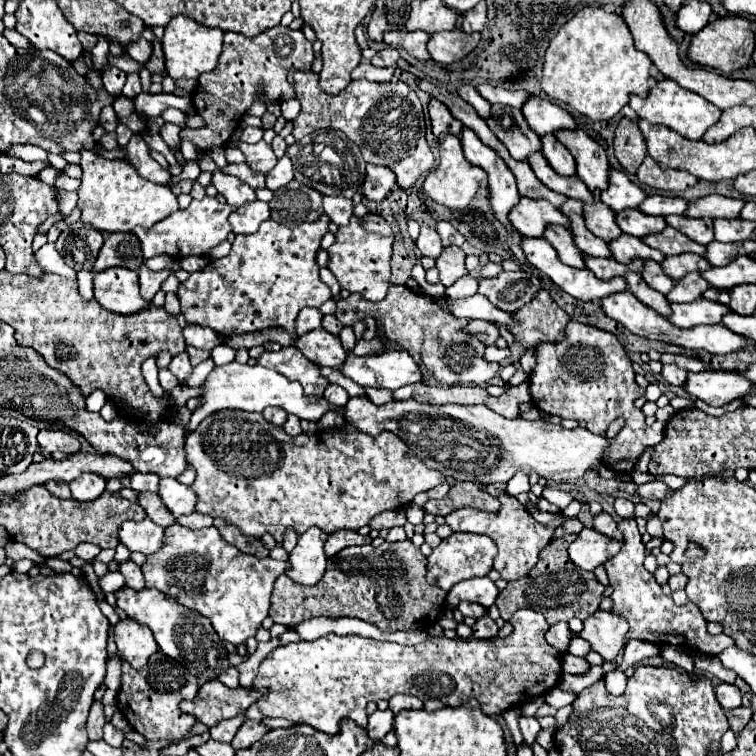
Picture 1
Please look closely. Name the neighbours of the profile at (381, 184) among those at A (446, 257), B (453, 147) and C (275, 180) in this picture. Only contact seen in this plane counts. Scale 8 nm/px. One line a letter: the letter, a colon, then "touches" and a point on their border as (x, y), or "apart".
A: apart
B: apart
C: apart

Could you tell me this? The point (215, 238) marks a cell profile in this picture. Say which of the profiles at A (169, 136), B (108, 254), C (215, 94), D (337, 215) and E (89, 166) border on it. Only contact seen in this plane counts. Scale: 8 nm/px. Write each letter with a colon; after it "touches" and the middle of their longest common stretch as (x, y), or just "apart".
A: apart
B: touches (140, 244)
C: apart
D: apart
E: touches (155, 222)

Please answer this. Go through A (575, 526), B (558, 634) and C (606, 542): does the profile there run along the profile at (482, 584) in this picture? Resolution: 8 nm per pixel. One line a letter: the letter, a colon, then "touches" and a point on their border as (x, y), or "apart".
A: apart
B: apart
C: apart

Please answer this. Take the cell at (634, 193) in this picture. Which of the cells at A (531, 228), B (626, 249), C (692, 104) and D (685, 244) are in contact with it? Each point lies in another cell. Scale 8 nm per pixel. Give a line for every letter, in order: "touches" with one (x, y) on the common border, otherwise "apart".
A: apart
B: apart
C: apart
D: apart

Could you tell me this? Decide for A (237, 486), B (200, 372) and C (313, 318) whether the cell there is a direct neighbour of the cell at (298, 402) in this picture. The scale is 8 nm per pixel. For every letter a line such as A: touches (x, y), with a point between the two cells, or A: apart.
A: touches (223, 410)
B: touches (208, 375)
C: apart

